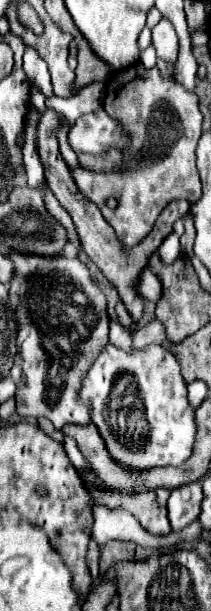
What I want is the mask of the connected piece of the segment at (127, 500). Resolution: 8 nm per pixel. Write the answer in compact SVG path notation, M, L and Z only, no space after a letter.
M158 487L148 493L140 495L124 495L124 493L102 493L102 491L90 491L96 503L106 505L110 509L126 509L130 511L140 525L152 533L152 535L168 535L172 533L170 521L168 521L168 511L166 511L166 501L170 497L170 491L164 487Z

